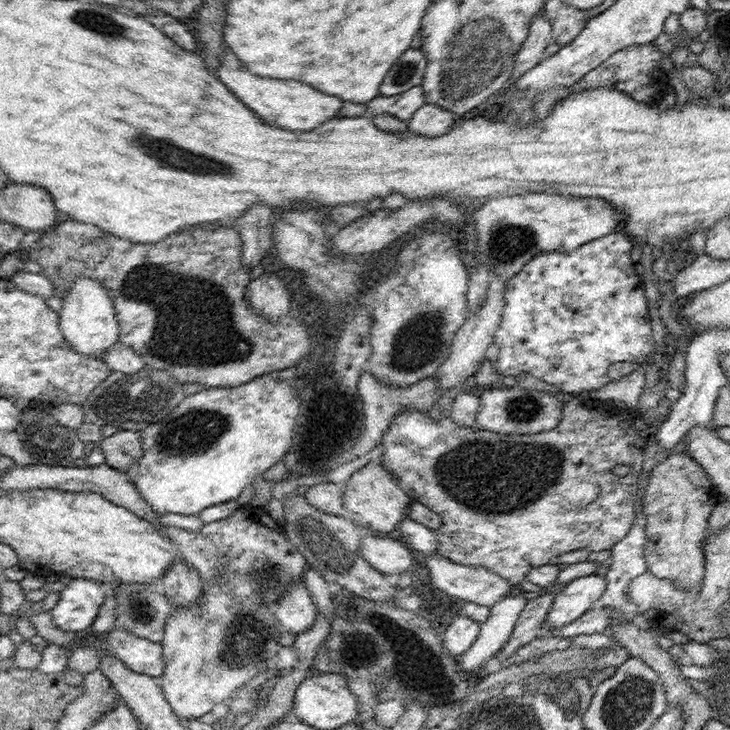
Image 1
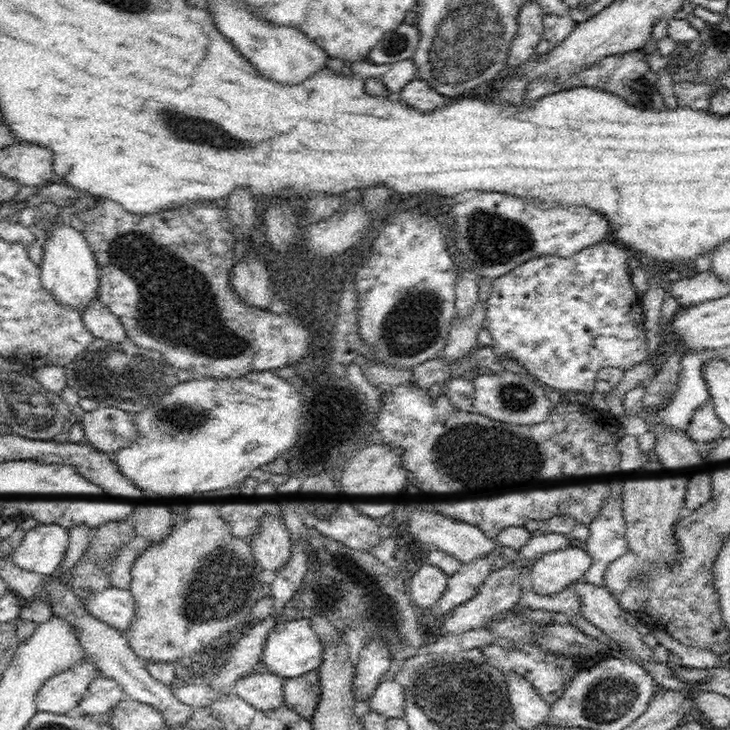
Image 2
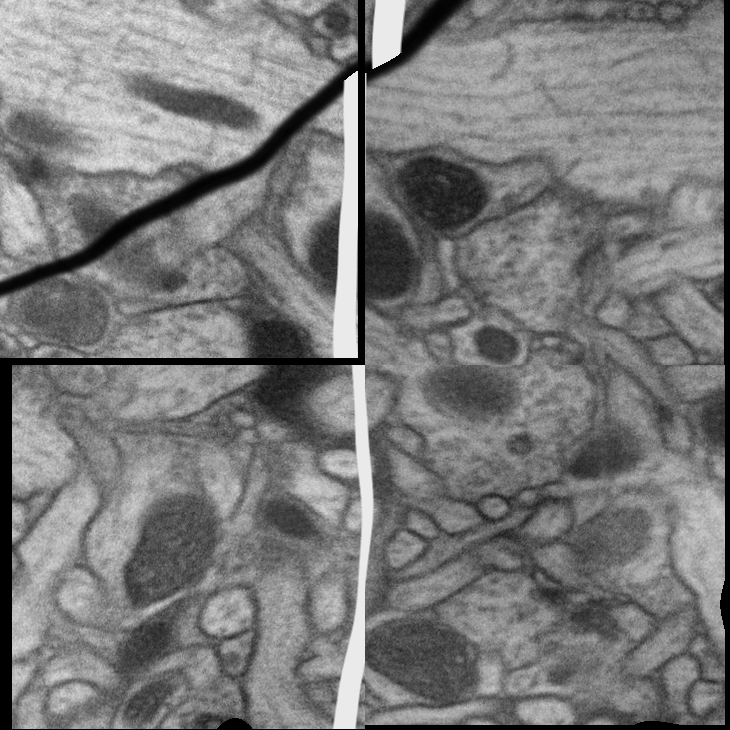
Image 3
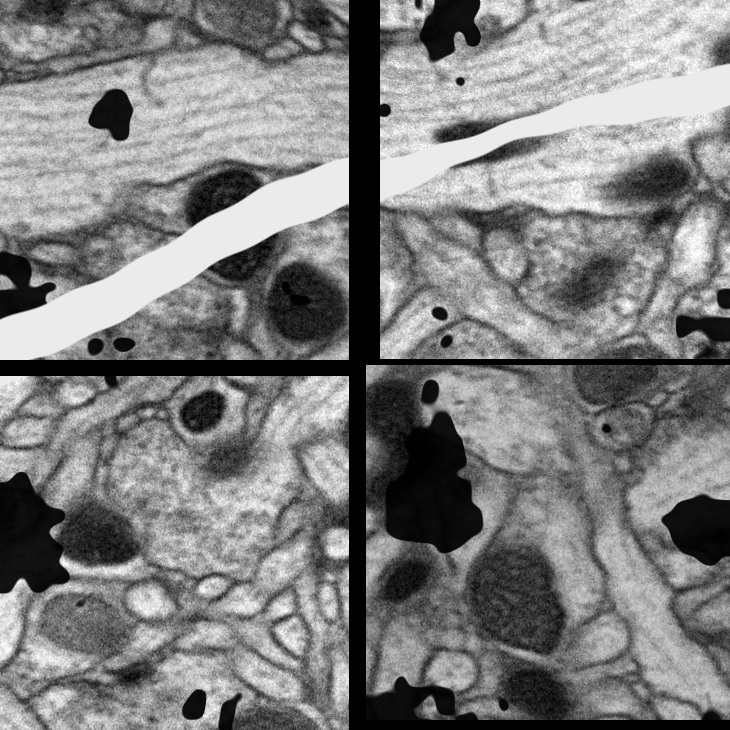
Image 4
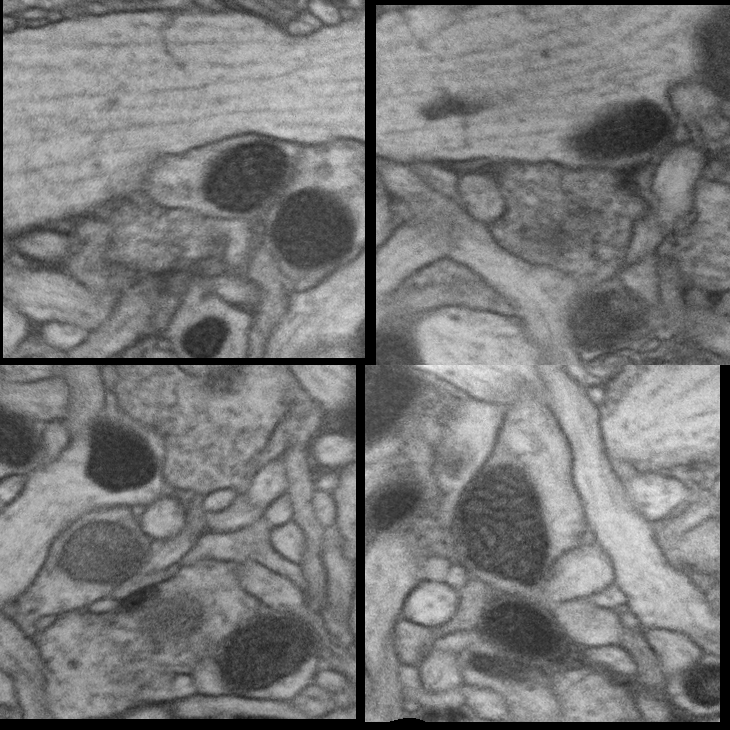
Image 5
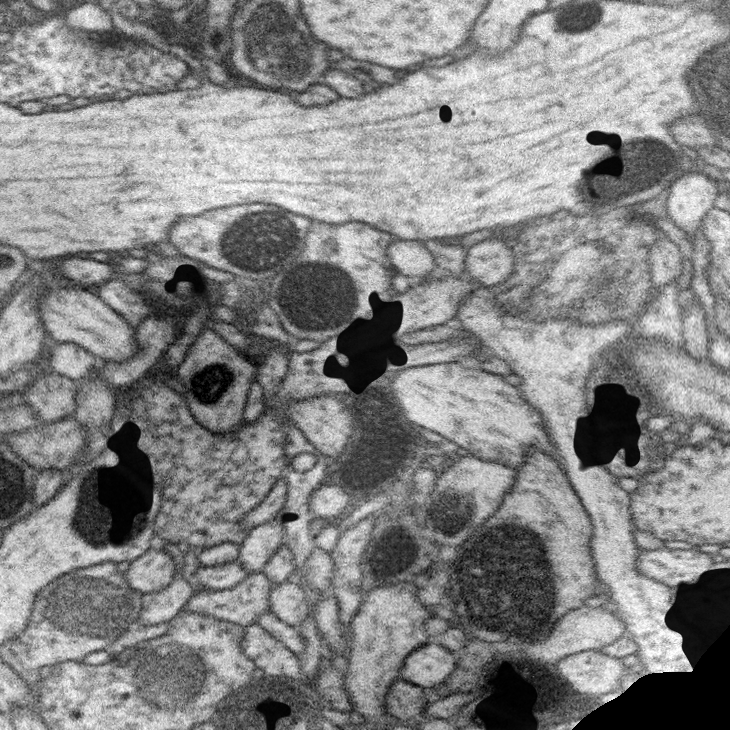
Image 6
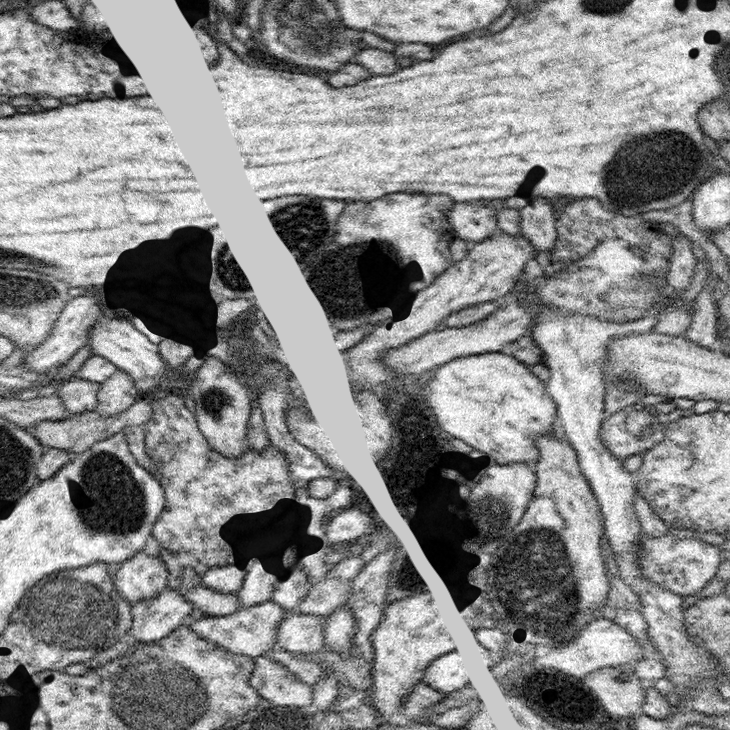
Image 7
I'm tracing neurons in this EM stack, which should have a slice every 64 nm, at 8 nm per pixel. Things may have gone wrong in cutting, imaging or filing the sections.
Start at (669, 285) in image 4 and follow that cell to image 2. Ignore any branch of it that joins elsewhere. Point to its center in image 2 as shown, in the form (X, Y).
(101, 324)

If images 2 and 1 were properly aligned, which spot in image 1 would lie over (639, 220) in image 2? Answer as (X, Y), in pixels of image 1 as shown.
(638, 212)

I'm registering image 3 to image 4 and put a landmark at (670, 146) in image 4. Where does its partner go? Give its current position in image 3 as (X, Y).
(21, 90)

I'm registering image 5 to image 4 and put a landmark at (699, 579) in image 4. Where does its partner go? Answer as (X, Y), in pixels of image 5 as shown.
(676, 509)

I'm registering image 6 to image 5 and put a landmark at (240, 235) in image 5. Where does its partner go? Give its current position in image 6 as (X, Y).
(249, 292)

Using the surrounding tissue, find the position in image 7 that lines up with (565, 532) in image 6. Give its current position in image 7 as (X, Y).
(581, 530)

